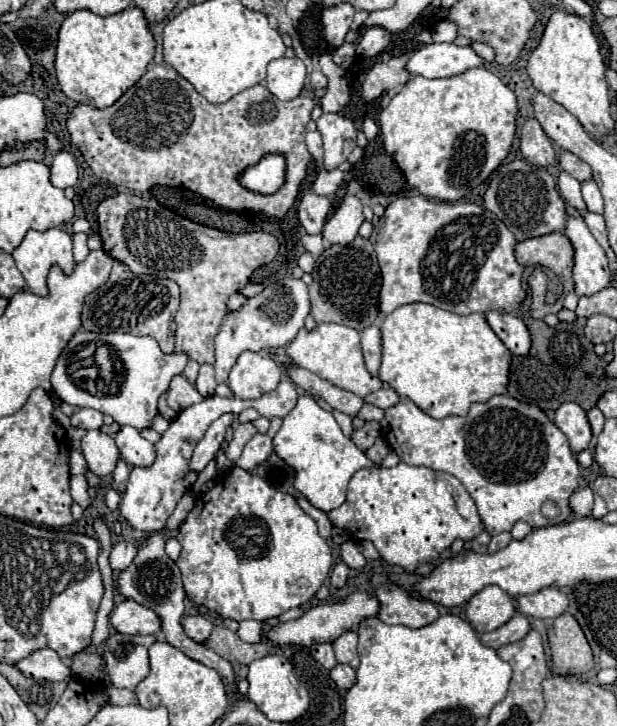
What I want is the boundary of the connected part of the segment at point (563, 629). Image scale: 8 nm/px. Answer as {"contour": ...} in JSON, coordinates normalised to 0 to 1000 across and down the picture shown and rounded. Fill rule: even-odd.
{"contour":[[[921,843],[904,848],[888,865],[888,890],[895,901],[895,923],[901,928],[943,928],[963,920],[959,893],[940,860]]]}

